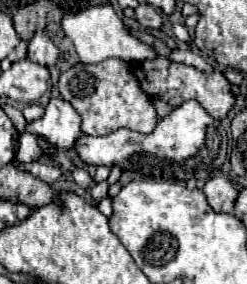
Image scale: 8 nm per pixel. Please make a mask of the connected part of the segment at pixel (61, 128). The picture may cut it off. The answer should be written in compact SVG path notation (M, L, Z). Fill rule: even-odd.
M51 98L43 118L27 122L25 132L43 136L47 142L59 146L59 148L73 148L75 140L81 136L81 116L67 104L63 98Z

